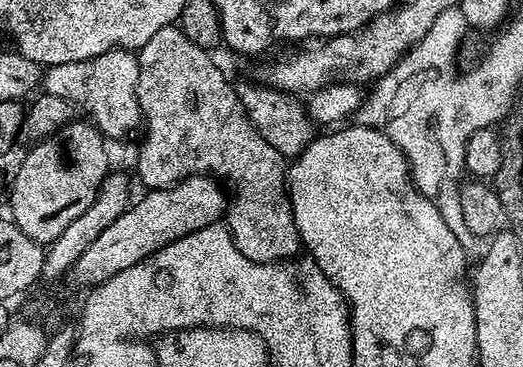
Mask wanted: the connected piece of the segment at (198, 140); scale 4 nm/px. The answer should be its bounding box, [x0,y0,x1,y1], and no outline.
[137,25,300,263]

